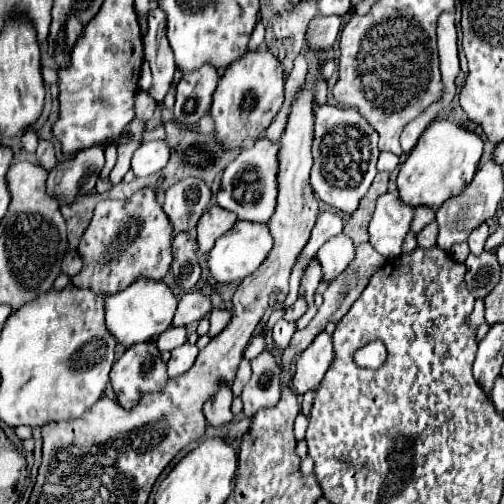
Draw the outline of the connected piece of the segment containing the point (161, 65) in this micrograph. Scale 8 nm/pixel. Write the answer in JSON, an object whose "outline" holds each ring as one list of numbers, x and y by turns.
{"outline":[[160,7,150,11,148,33,144,35,142,41,144,41,144,59,150,63,154,79,150,95,160,105,176,69,176,63,172,59,172,49,168,47,168,37,166,37,166,15]]}

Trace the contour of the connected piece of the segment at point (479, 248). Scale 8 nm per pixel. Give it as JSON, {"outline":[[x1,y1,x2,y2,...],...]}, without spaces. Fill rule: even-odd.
{"outline":[[482,223,478,229,474,229,474,231,472,231,472,235,468,237,470,253,474,253,474,255,480,255,480,253,484,251,484,243,486,243,488,235,490,235,490,231,488,231,488,225,486,225,486,223]]}

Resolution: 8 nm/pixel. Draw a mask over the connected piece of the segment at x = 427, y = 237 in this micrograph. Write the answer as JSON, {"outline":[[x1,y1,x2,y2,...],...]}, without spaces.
{"outline":[[436,221,430,223,430,225,426,225,426,227,416,235,418,245,424,247,424,249,432,249,432,247,436,247,436,231,438,231]]}

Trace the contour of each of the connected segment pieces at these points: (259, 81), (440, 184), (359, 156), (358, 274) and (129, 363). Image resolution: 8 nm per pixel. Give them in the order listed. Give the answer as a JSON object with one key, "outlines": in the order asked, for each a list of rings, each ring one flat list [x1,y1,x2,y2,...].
{"outlines":[[[270,49,244,53,244,59,224,69,224,77,214,91,212,117,216,135,224,139,226,147,238,147,254,141,272,123,284,103,284,67]],[[434,119,424,129,408,159,400,167,396,179,400,199,410,207,426,205,438,209,446,199,460,195,460,191,464,191,464,187,472,181,472,175,476,173,478,161,482,157,482,149,484,143,474,131,468,131,450,119]],[[316,103,314,115,316,115,314,123,316,133,312,143,314,167,310,185,324,203,350,215,352,211,358,209,360,199,366,195,376,177,376,161,380,153,378,135,356,109]],[[362,243,362,245,356,247,356,257,352,259,352,263,350,263,350,265,330,283,330,287,326,289,326,293,324,293,324,303,322,303,322,307,318,309,316,317,308,323,308,327,304,327,304,329,300,329,300,331,294,333,294,337,292,337,292,341,290,341,290,345,286,347,284,357,282,357,284,369,288,369,290,361,292,361,298,353,302,353,302,351,314,341,314,337,316,337,318,333,322,333,322,331,326,329,330,317,332,317,332,321,340,321,340,319,348,313,348,309,352,307,352,303,354,303,354,301,362,295,362,291,366,289,370,277,372,277,384,263,386,263,386,261,384,261,384,255,380,255,370,243]],[[144,341,128,347,114,363,110,381,118,395,118,403,128,409,134,407,144,393,162,391,168,381,168,373,156,341]]]}

